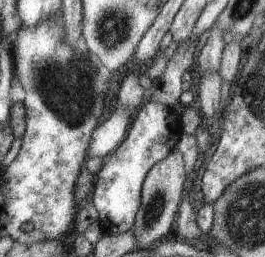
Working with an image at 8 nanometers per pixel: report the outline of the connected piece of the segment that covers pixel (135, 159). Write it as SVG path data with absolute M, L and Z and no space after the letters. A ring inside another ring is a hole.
M147 100L139 109L134 121L132 121L124 141L119 143L119 146L105 158L102 169L95 175L94 189L90 195L90 200L93 201L94 207L98 211L102 234L118 235L132 229L137 211L141 206L143 181L146 179L150 169L176 148L176 143L182 137L183 131L179 126L179 121L180 115L172 107Z

